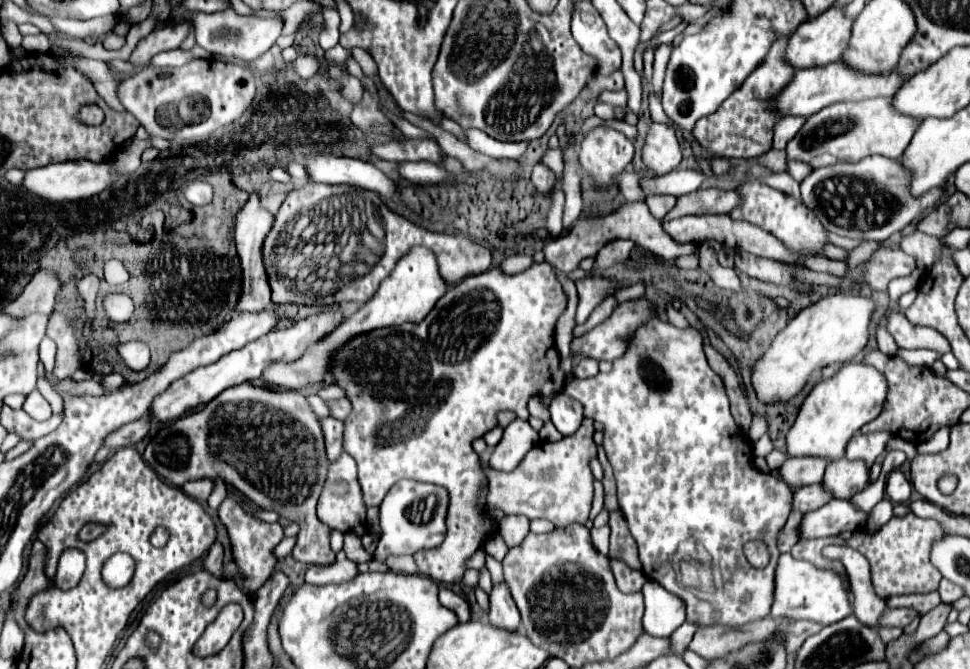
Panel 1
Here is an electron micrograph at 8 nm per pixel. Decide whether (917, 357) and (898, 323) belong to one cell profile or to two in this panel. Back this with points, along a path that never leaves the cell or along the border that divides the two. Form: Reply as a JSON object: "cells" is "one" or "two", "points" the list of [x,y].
{"cells":"two","points":[[900,348],[910,350],[923,348],[931,351],[937,351],[937,353],[942,354]]}

